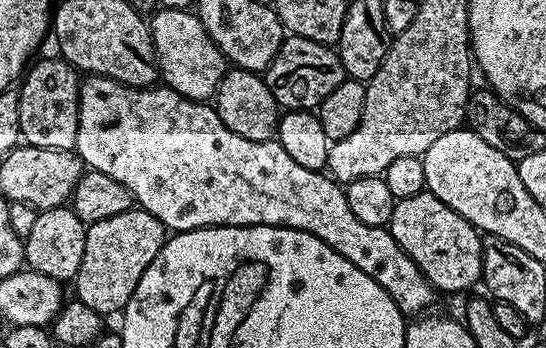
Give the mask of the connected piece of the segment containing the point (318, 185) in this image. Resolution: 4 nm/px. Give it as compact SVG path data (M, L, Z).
M89 76L81 80L79 130L75 149L86 169L115 178L119 186L127 186L136 207L159 218L170 233L190 232L200 228L246 228L247 226L279 226L315 234L331 250L343 254L347 262L359 266L367 278L375 278L399 306L406 318L424 313L433 304L433 283L415 266L415 262L395 242L388 227L367 226L359 222L347 206L345 189L324 171L299 166L276 139L255 142L235 134L219 118L212 103L188 100L168 86L132 88L109 76Z

